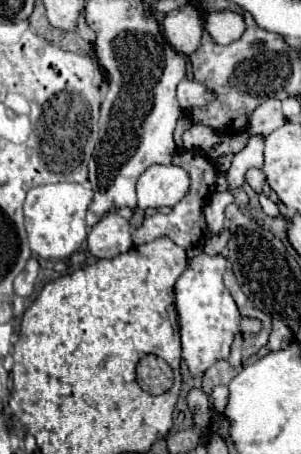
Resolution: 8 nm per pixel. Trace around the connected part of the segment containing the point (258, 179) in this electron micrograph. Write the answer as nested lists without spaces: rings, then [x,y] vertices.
[[[249,169],[247,175],[245,175],[245,181],[251,185],[251,189],[255,193],[261,193],[263,191],[263,183],[265,183],[265,175],[261,169]]]

